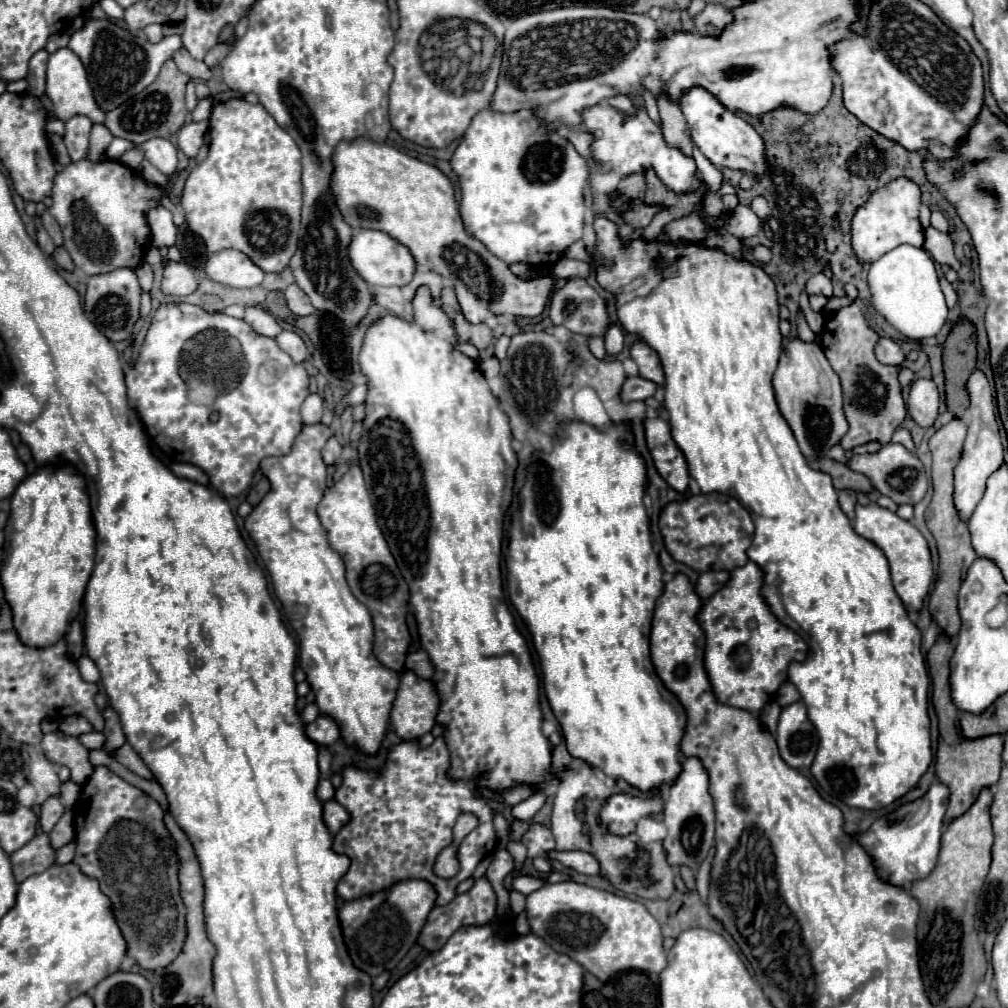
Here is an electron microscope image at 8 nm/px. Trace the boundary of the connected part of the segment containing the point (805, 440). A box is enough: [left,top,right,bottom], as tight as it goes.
[773,340,849,458]

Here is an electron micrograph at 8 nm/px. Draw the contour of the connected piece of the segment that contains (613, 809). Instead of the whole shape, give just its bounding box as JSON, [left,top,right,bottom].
[601,794,661,836]

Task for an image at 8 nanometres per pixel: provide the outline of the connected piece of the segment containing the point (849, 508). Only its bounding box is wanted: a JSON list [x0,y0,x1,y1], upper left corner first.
[839,490,857,520]

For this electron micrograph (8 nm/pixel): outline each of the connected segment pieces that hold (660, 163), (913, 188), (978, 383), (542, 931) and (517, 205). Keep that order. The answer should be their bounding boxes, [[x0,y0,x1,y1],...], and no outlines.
[[583,104,697,192],[853,178,923,262],[955,370,1003,520],[525,880,667,982],[451,108,589,266]]

